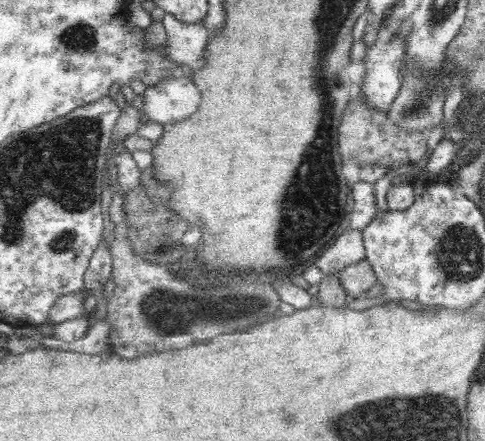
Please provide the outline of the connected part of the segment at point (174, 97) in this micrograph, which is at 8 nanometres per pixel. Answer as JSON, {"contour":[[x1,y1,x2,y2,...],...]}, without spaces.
{"contour":[[185,76,164,80,145,91,143,117,162,126,190,117,200,107,202,94]]}

